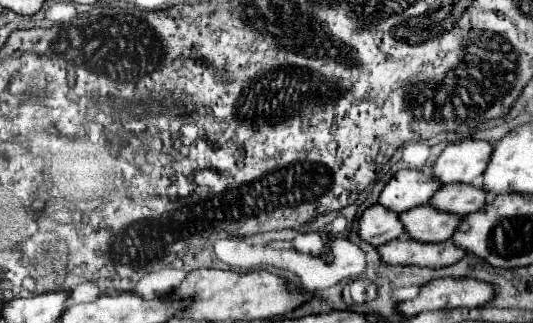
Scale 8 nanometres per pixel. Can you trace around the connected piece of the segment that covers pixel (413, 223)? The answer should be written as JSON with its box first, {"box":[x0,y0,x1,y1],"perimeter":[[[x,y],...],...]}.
{"box":[398,205,460,243],"perimeter":[[[428,205],[404,211],[398,217],[404,225],[406,235],[420,243],[448,241],[460,223],[460,217],[452,217],[450,213],[436,213]]]}

